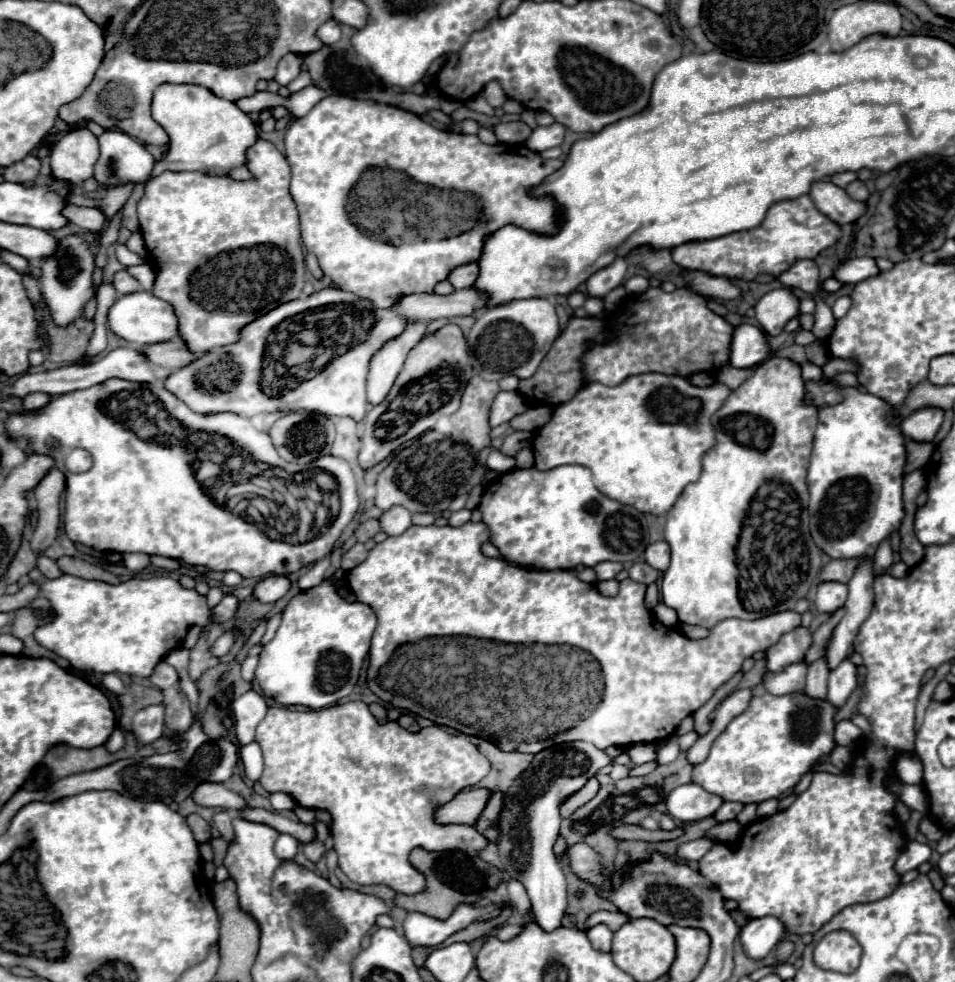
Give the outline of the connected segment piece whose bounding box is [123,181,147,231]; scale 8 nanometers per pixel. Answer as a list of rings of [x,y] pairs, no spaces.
[[[147,181],[137,183],[135,189],[133,189],[133,193],[131,193],[131,197],[129,197],[129,201],[127,201],[125,207],[123,207],[123,227],[127,227],[129,231],[139,231],[139,221],[137,221],[137,211],[135,211],[135,207],[137,207],[139,199],[143,197],[145,185],[147,185]]]

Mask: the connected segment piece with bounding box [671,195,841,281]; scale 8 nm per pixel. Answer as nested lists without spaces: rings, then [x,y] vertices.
[[[801,195],[797,199],[773,203],[765,215],[765,221],[751,231],[737,231],[707,241],[689,241],[673,247],[671,257],[677,265],[683,265],[687,269],[751,281],[759,273],[771,273],[779,277],[793,263],[801,259],[815,259],[823,249],[833,247],[839,239],[841,227],[827,215],[819,213],[809,195]]]

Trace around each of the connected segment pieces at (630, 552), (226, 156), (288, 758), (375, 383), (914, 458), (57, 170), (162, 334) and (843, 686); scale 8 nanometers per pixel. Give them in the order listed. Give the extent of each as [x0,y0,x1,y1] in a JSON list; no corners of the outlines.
[[479,465,649,571],[149,85,257,179],[255,701,489,893],[367,321,427,405],[905,439,935,473],[51,129,99,185],[107,291,179,347],[827,659,857,707]]

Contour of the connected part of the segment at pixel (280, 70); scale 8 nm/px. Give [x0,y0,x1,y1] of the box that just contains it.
[275,53,303,85]

